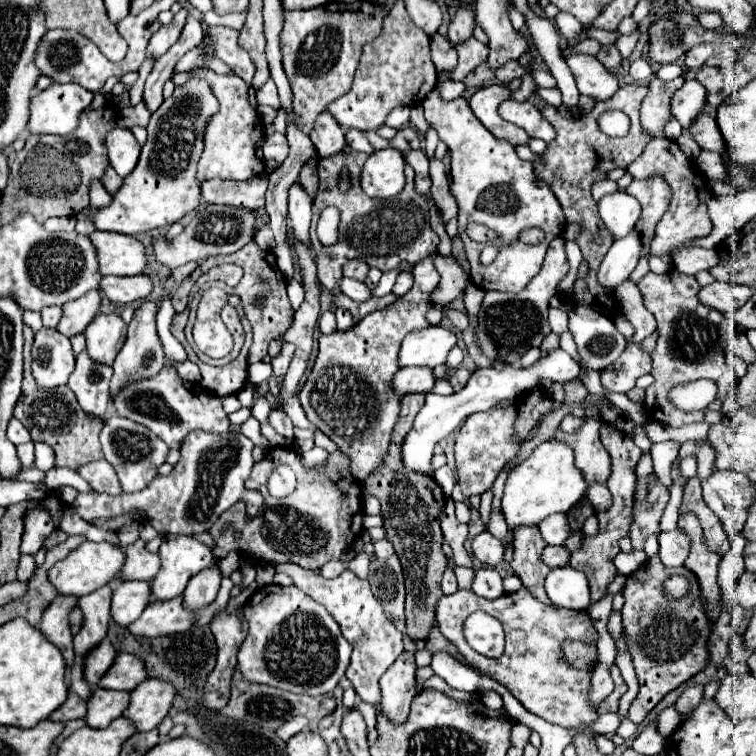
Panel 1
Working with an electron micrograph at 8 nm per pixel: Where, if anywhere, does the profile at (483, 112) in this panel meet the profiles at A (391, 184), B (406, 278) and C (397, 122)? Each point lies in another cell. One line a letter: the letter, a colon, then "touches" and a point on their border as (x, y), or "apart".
A: apart
B: apart
C: apart

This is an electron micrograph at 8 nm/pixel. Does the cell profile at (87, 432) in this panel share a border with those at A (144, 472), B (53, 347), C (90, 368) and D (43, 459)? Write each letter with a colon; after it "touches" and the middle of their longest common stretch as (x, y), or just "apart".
A: touches (100, 441)
B: touches (45, 389)
C: touches (81, 406)
D: touches (51, 449)

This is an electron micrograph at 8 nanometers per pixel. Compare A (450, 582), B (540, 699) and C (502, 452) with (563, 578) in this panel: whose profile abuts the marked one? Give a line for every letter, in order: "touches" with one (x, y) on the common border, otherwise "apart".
A: apart
B: touches (570, 608)
C: apart

